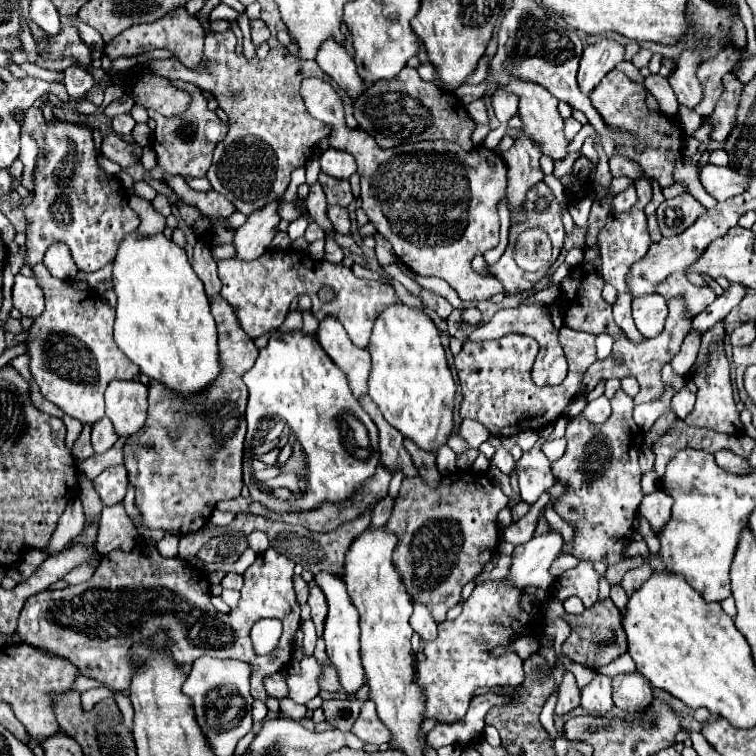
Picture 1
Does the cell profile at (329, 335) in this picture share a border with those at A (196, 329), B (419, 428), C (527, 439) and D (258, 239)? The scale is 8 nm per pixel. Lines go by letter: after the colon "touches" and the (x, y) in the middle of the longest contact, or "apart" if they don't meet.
A: apart
B: touches (370, 371)
C: apart
D: apart

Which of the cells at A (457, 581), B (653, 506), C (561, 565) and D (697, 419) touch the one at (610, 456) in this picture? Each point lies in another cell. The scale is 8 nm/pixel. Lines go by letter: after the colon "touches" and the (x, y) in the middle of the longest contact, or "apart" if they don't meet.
A: apart
B: touches (638, 505)
C: touches (571, 554)
D: apart

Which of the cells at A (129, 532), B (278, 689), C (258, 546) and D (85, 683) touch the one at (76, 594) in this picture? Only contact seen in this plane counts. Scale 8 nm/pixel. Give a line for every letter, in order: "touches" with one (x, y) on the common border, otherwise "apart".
A: touches (121, 548)
B: touches (266, 677)
C: touches (264, 550)
D: touches (92, 678)

